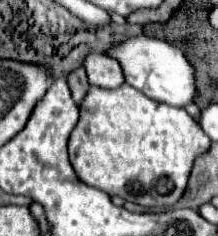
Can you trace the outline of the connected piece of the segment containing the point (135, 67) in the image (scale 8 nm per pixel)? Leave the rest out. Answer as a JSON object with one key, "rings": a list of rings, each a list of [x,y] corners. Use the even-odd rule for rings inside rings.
{"rings":[[[131,37],[115,45],[107,55],[115,57],[121,63],[127,83],[139,89],[141,93],[145,93],[153,101],[183,109],[189,103],[193,103],[197,97],[193,65],[187,61],[181,49],[169,45],[167,41],[153,39],[153,37]]]}

